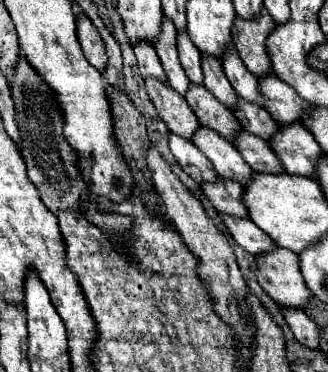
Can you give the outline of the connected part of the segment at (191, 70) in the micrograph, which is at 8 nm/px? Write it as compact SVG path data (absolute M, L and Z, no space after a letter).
M178 34L178 56L180 56L182 68L184 68L186 76L190 78L190 82L202 84L204 82L204 76L202 76L202 54L196 50L196 46L192 46L188 34L184 34L184 38L180 38L180 34Z

